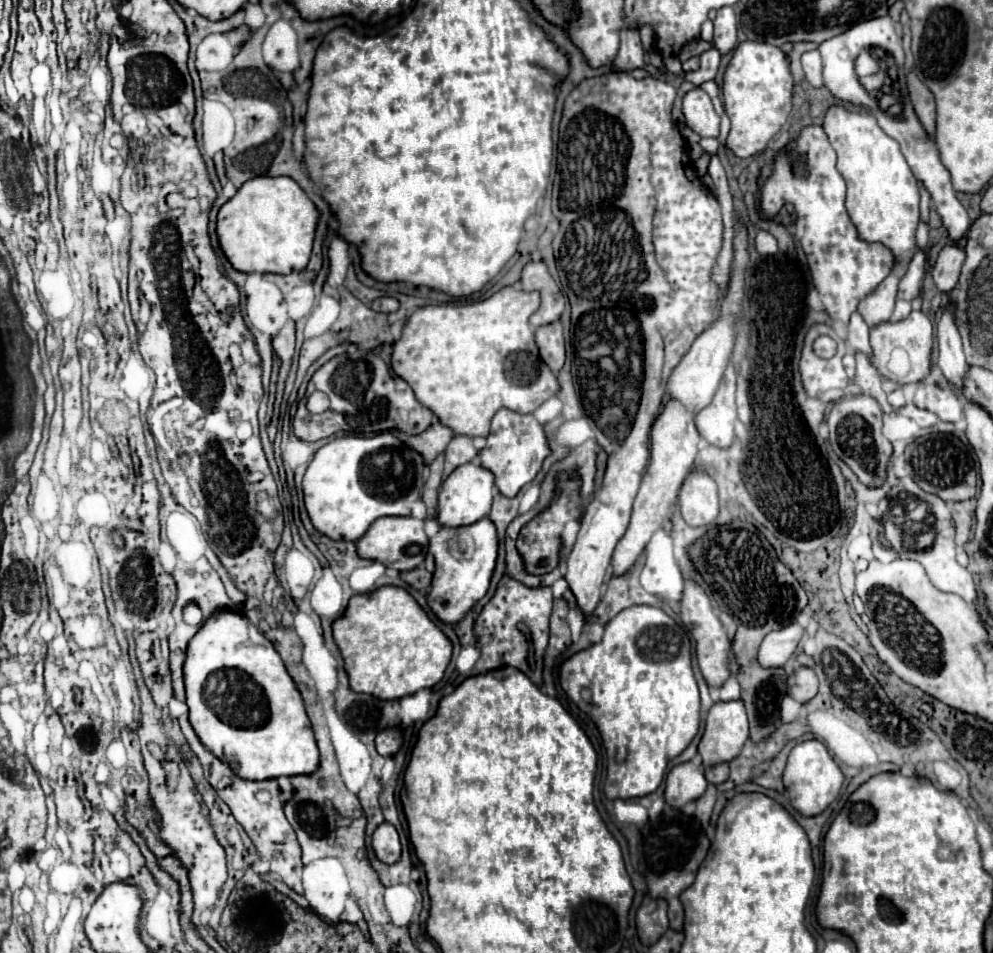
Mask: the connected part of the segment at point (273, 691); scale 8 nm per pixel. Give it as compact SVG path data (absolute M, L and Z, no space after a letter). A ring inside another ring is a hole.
M218 611L202 625L202 629L188 643L184 683L190 723L198 739L212 755L230 765L238 777L266 781L282 775L310 775L318 769L320 753L302 695L298 693L298 687L294 685L294 679L286 671L274 645L252 625L246 615L236 611Z

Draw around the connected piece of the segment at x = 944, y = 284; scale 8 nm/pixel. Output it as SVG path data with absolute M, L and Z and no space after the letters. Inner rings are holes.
M946 245L940 251L940 255L932 267L932 279L934 279L934 285L938 287L938 291L950 293L956 287L964 257L966 255L960 245Z

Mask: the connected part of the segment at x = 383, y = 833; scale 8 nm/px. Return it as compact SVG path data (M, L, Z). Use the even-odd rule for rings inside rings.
M382 823L372 835L372 847L376 851L376 857L382 863L396 863L400 859L402 845L400 845L400 837L394 825Z

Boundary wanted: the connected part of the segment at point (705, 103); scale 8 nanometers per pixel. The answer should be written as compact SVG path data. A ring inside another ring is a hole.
M700 87L688 91L684 95L684 117L686 117L686 125L698 133L700 137L718 137L718 129L720 129L720 117L714 111L712 99L708 97L708 93Z

